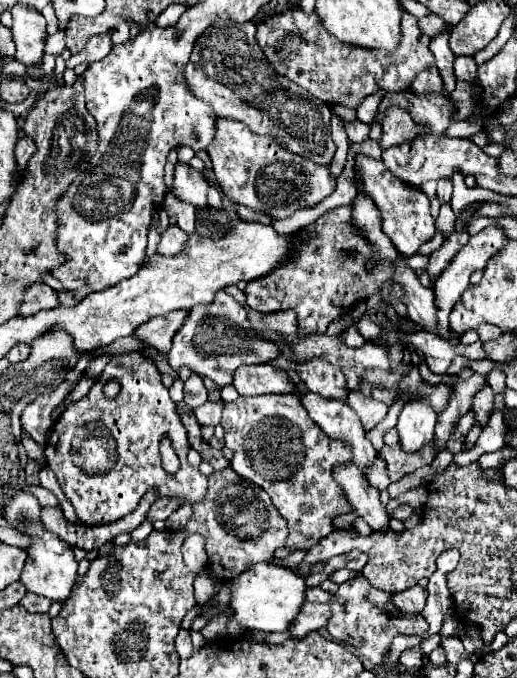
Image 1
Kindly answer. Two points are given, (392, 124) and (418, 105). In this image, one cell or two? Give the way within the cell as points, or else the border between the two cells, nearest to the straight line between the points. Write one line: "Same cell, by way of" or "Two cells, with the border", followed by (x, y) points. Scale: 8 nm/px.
Two cells, with the border (380, 122), (391, 107), (403, 108), (409, 112), (409, 115), (412, 115), (415, 123), (421, 123), (422, 126), (428, 127), (430, 134)

